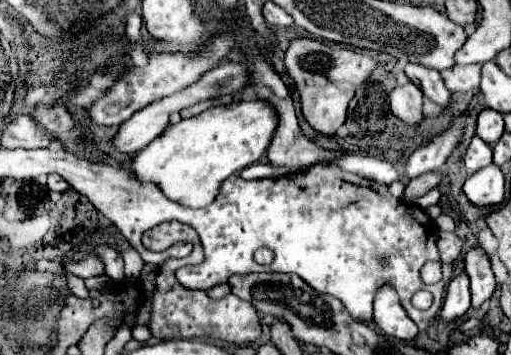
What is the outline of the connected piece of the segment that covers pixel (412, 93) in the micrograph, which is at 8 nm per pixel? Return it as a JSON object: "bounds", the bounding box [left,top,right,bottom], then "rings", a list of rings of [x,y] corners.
{"bounds":[389,83,423,125],"rings":[[[407,83],[407,85],[395,87],[389,93],[389,107],[395,117],[399,117],[401,121],[405,121],[409,125],[415,125],[423,119],[421,99],[423,99],[421,89],[415,87],[413,83]]]}

